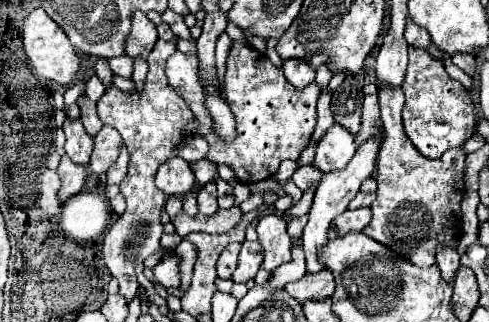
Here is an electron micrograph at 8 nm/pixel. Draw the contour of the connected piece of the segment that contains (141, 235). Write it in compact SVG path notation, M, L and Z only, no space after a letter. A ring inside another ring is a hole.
M176 35L172 37L172 41L164 41L164 39L156 41L152 53L148 55L150 67L148 67L144 89L140 93L136 89L132 93L124 93L116 85L110 85L106 87L104 95L98 99L100 121L118 129L130 153L128 175L120 183L120 193L126 197L128 209L106 231L104 243L102 243L102 255L104 255L106 267L110 269L112 277L118 279L120 293L126 297L126 301L130 301L138 293L138 281L134 273L136 263L144 263L144 259L154 253L160 253L162 257L172 253L172 249L166 249L160 245L160 237L164 233L160 215L166 205L166 195L156 187L154 179L156 179L158 167L170 157L178 155L180 145L184 145L188 139L188 135L184 133L184 127L196 119L190 107L186 105L186 101L174 91L174 87L168 83L164 75L166 59L176 53L176 43L178 43Z

